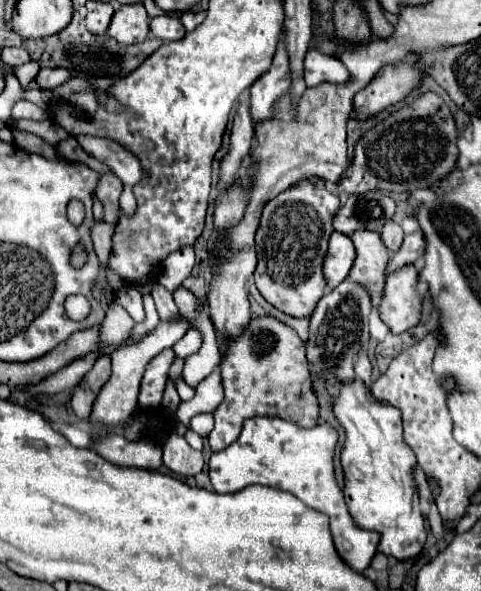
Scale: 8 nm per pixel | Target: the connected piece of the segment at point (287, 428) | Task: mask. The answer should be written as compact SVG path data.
M253 417L243 425L235 443L217 451L209 459L209 477L217 493L237 493L247 485L267 485L273 489L289 491L299 497L307 507L321 511L331 521L331 535L339 557L357 573L365 571L377 551L379 535L359 527L345 505L343 491L333 473L333 449L337 433L329 425L315 425L301 429L289 421L275 417Z

